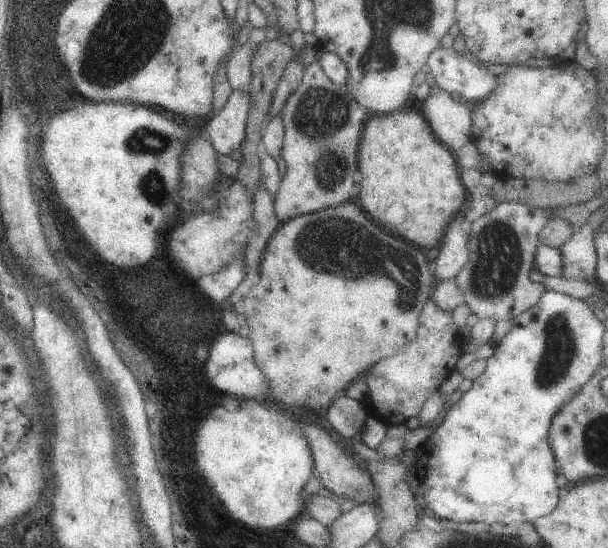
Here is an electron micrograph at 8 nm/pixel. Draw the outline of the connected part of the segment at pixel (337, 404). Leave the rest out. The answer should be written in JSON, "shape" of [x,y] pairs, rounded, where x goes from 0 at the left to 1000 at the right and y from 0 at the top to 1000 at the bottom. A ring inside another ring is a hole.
{"shape":[[[563,717],[538,743],[536,768],[567,803],[576,803],[594,786],[602,755],[604,748],[595,734]]]}

